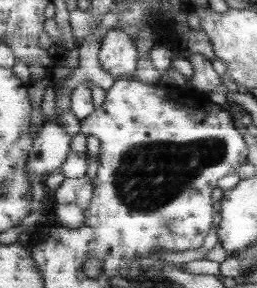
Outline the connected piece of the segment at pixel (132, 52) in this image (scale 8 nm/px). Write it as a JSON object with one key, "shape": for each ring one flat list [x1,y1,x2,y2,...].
{"shape":[[110,29,102,39,99,58,114,79,135,79,139,64,135,39,125,31]]}

